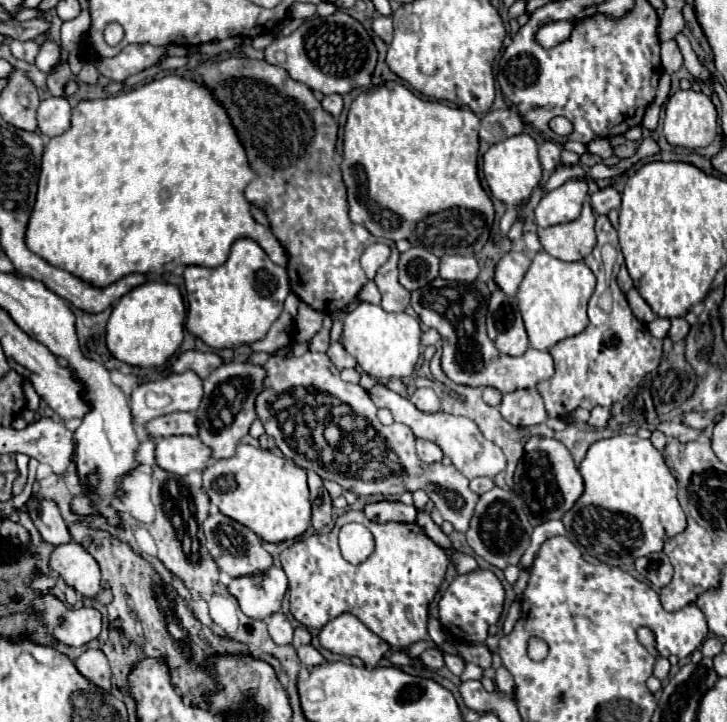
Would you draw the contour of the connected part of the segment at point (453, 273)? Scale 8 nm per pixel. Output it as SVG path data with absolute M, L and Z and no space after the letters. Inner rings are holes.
M443 256L439 276L445 280L473 282L479 276L479 266L473 256Z

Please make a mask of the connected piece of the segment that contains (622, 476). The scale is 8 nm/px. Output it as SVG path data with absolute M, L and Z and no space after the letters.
M619 434L595 442L579 464L585 492L563 516L567 538L585 554L609 566L629 568L639 556L659 552L665 540L687 528L677 502L677 482L663 454L639 436Z

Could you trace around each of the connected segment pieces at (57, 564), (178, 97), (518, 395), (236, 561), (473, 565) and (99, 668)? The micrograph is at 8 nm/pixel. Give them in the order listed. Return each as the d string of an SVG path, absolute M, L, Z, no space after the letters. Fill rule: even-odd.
M67 542L57 546L51 554L49 566L83 596L93 598L99 592L99 564L79 542Z
M165 76L161 80L153 80L147 84L141 84L125 94L119 96L109 96L103 100L81 100L73 110L71 110L71 128L59 136L53 136L45 144L43 160L41 160L41 174L39 174L39 188L37 188L37 200L33 206L33 212L29 216L29 224L25 230L25 244L31 252L43 256L49 264L63 268L71 272L73 276L79 276L83 282L105 288L117 280L121 280L127 274L163 274L169 268L177 266L205 266L205 268L215 268L221 266L227 256L229 248L237 238L253 238L259 242L259 246L267 252L267 256L279 264L287 266L287 254L285 248L279 244L279 240L273 236L269 226L263 226L255 222L255 218L249 212L249 202L243 196L245 186L255 178L247 164L247 156L243 152L243 146L239 144L239 138L235 136L235 130L231 128L231 120L227 120L227 112L211 100L211 92L203 88L201 84L195 84L193 80L185 80L179 76Z
M525 388L503 394L499 410L507 422L513 426L533 426L541 424L547 418L543 398L537 388Z
M221 512L209 516L203 524L203 530L205 530L205 538L207 538L207 548L209 548L211 556L215 558L215 562L219 564L221 572L227 572L229 576L235 576L235 578L257 576L257 574L267 572L273 566L273 558L263 548L263 540L253 530L249 530L247 526L231 520L229 516L225 516Z
M453 554L453 560L457 562L457 572L459 574L467 574L467 572L473 572L473 570L479 568L475 558L467 556L467 554Z
M89 648L85 650L77 660L75 660L77 670L95 686L99 686L101 690L109 692L111 682L109 682L109 662L103 656L103 652L99 652L97 648Z

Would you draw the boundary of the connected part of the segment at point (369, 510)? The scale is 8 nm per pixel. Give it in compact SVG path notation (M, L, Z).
M381 500L381 502L371 502L365 506L365 514L369 520L373 522L413 522L415 520L415 506L407 506L399 500L389 502L389 500Z

